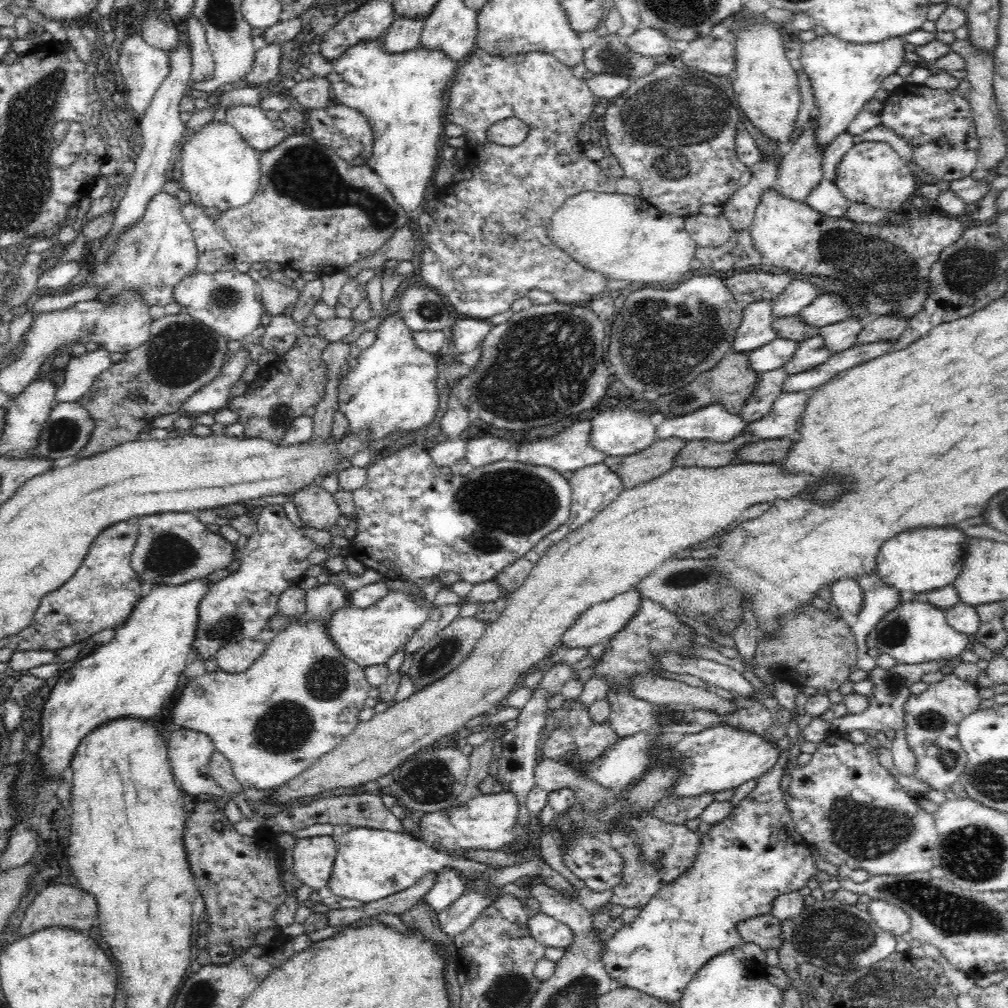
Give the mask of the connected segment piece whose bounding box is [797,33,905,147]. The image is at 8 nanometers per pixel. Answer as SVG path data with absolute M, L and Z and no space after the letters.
M827 33L801 43L801 56L797 64L812 83L816 141L820 147L828 146L837 136L847 132L849 124L863 110L864 104L874 98L874 92L882 86L882 80L904 64L904 41L902 37L894 37L884 42L854 44Z

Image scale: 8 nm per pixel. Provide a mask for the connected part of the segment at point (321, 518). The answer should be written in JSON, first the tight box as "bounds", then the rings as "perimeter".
{"bounds":[293,483,343,531],"perimeter":[[[312,483],[293,494],[293,503],[306,527],[329,531],[343,516],[332,493]]]}

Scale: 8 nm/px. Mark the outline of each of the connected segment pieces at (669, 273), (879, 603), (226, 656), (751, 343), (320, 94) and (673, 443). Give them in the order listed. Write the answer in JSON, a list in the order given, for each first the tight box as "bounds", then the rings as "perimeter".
[{"bounds":[547,192,697,284],"perimeter":[[[582,192],[566,198],[566,202],[547,222],[547,236],[554,247],[558,246],[569,258],[584,266],[587,270],[604,274],[608,280],[626,280],[632,282],[660,282],[670,284],[682,278],[690,270],[690,262],[695,259],[697,245],[686,231],[683,216],[668,214],[658,210],[640,195],[622,193]]]},{"bounds":[851,573,905,672],"perimeter":[[[877,573],[861,574],[855,581],[864,592],[862,608],[856,618],[851,619],[852,630],[858,643],[856,665],[859,669],[871,672],[876,662],[867,654],[866,637],[888,612],[903,601],[905,596],[895,588],[886,586]]]},{"bounds":[215,628,277,673],"perimeter":[[[265,628],[256,636],[243,638],[240,642],[226,643],[219,647],[215,659],[218,668],[228,673],[244,672],[266,650],[277,632]]]},{"bounds":[732,300,778,353],"perimeter":[[[764,300],[752,302],[742,314],[742,322],[736,330],[732,351],[749,353],[778,338],[778,331],[772,327],[774,302]]]},{"bounds":[289,74,330,110],"perimeter":[[[314,74],[312,79],[302,79],[289,90],[292,99],[306,110],[324,108],[330,104],[330,81],[328,77]]]},{"bounds":[604,437,687,489],"perimeter":[[[678,437],[657,439],[652,446],[627,457],[607,456],[604,463],[620,477],[624,488],[630,489],[650,482],[652,478],[674,467],[674,458],[687,442]]]}]

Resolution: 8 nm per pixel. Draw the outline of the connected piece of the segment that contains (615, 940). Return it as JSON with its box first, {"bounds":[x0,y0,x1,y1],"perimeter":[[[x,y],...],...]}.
{"bounds":[599,744,817,1004],"perimeter":[[[788,744],[780,753],[773,770],[757,780],[756,788],[733,806],[728,818],[702,829],[703,844],[692,868],[680,874],[674,882],[660,887],[635,920],[625,924],[605,942],[599,957],[618,985],[678,1004],[692,977],[711,958],[734,947],[742,948],[744,942],[736,930],[740,921],[771,913],[775,898],[798,891],[806,886],[808,879],[815,878],[817,865],[810,853],[811,846],[796,832],[780,787],[790,750]]]}

